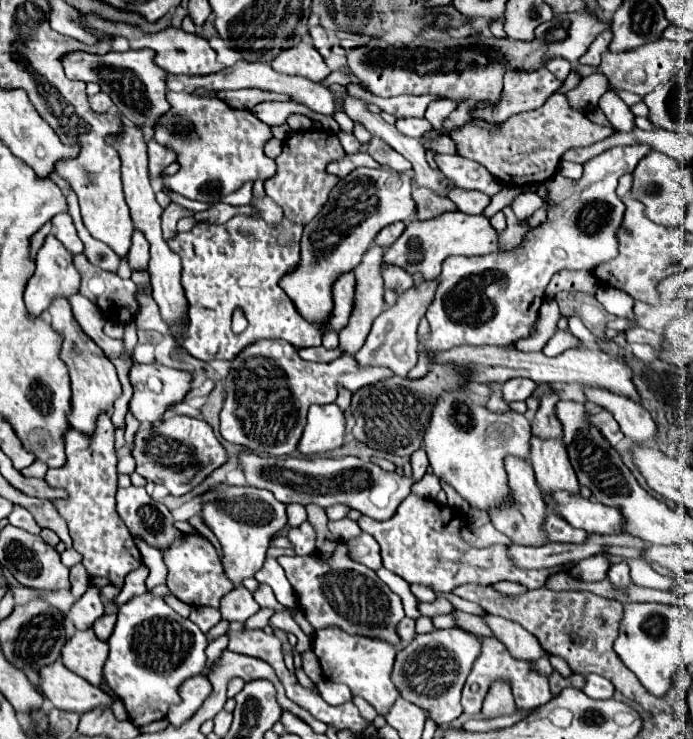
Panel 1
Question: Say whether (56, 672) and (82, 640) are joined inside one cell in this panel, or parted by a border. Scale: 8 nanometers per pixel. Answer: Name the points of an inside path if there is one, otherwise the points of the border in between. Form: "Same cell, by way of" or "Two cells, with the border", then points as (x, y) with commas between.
Two cells, with the border (60, 659), (69, 671), (76, 673), (85, 681), (91, 683), (91, 685), (100, 686)

